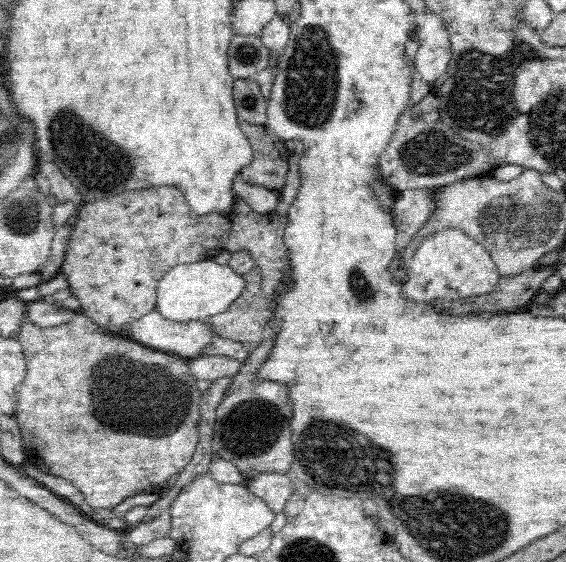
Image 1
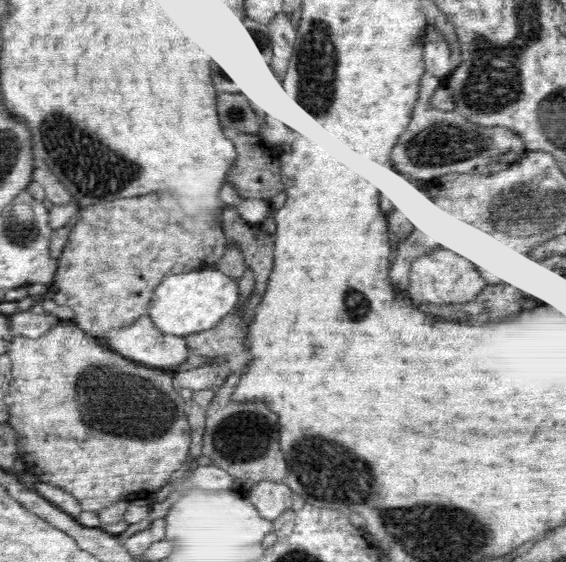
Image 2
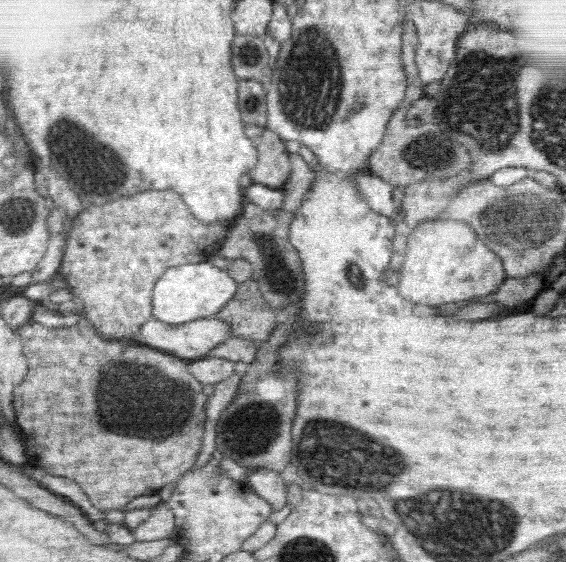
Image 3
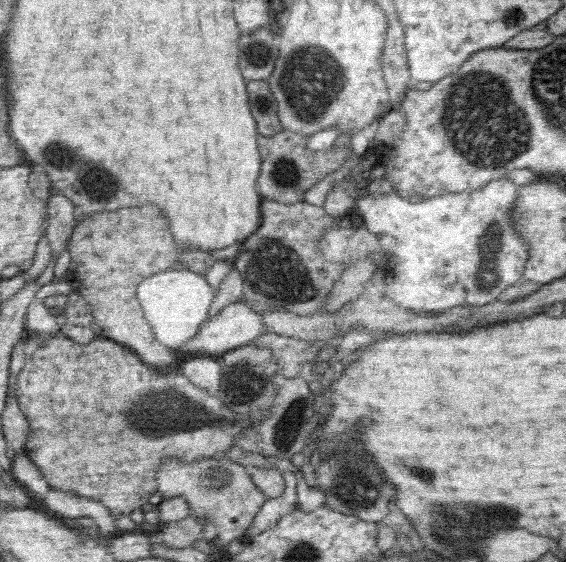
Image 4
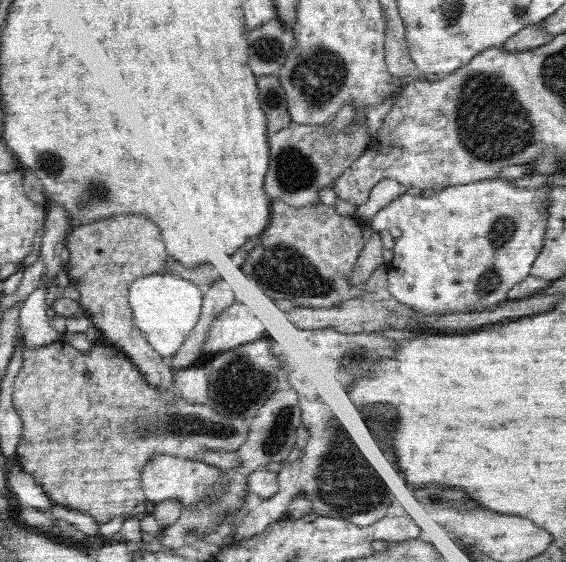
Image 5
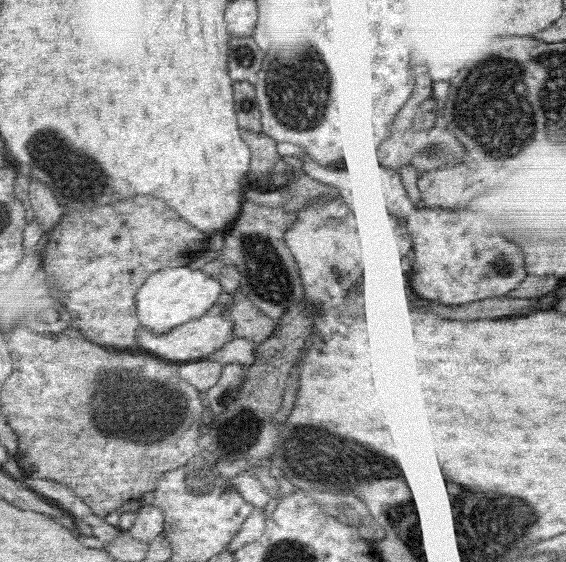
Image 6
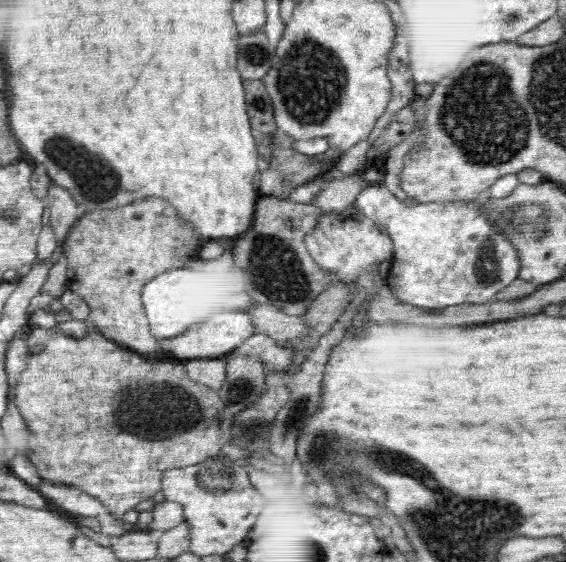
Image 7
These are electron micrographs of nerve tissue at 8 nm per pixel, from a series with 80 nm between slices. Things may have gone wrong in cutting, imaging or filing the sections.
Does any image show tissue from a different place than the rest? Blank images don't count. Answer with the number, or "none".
none

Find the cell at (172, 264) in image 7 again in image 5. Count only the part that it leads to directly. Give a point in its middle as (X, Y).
(106, 256)

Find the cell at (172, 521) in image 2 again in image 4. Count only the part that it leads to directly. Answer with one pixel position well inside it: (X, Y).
(218, 489)

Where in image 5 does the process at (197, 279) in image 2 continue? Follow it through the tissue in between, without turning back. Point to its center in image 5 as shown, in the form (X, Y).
(167, 309)

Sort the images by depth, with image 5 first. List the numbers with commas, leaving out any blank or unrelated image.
5, 4, 7, 6, 3, 1, 2

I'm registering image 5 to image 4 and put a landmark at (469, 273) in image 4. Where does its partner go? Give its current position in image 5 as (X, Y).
(474, 269)

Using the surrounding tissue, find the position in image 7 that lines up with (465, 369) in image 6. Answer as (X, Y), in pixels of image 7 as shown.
(446, 373)

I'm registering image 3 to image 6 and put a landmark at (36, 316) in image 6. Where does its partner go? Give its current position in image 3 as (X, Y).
(53, 313)

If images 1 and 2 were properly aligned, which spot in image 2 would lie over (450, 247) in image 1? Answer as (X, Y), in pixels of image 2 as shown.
(441, 257)

